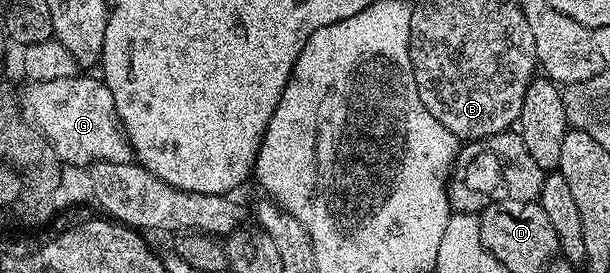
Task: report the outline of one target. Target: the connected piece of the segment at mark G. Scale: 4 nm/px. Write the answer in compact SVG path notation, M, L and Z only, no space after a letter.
M79 74L72 78L58 78L56 82L30 82L25 86L26 89L21 89L20 103L22 105L22 114L38 129L39 132L45 136L46 141L56 150L59 160L63 165L70 166L70 164L83 164L83 166L89 166L99 160L107 160L108 162L116 162L117 164L129 164L135 159L133 148L130 147L129 140L126 139L126 133L122 130L122 124L118 121L118 115L116 114L116 102L112 98L112 90L108 90L106 81L99 78L94 74Z

